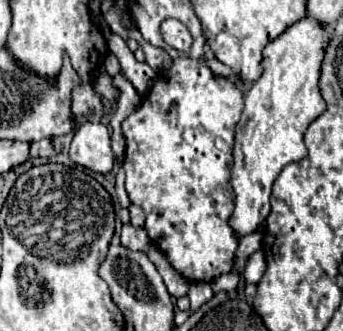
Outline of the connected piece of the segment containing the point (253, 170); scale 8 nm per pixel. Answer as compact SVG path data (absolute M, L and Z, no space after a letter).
M303 18L263 50L263 74L245 94L245 108L237 124L237 140L233 148L235 162L231 170L231 186L235 192L235 208L229 226L237 238L255 232L265 222L269 216L273 182L287 164L299 162L307 156L303 134L327 108L317 82L325 54L323 42L323 28L319 22Z

